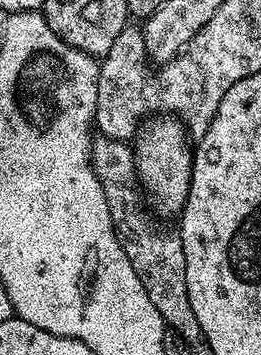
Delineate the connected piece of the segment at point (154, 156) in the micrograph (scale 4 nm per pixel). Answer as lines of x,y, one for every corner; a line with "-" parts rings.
150,118
146,119
145,125
133,139
135,170
139,173
142,189
146,191
146,201
152,206
150,209
160,219
174,219
182,215
183,206
187,203
187,193
191,187
193,146
184,127
178,121
175,123
167,118

